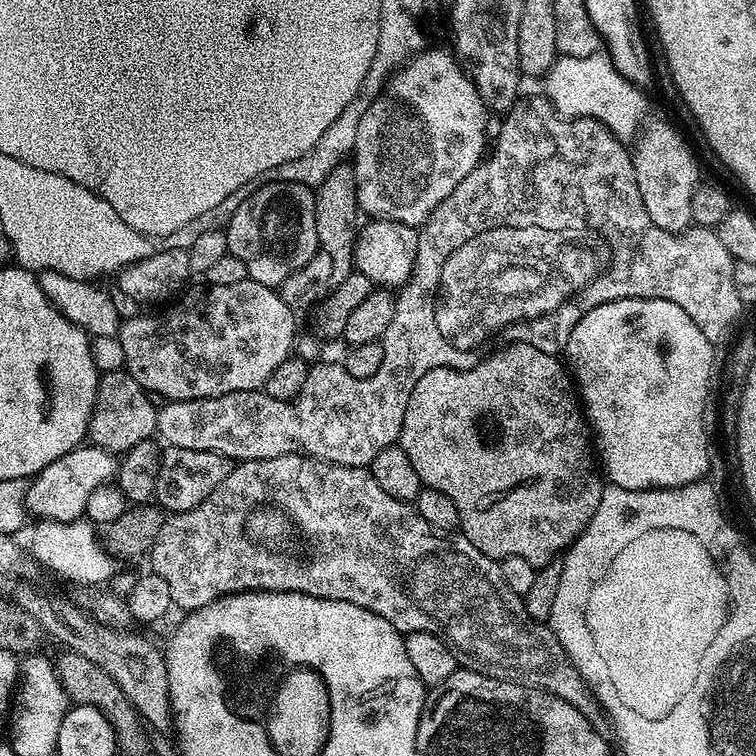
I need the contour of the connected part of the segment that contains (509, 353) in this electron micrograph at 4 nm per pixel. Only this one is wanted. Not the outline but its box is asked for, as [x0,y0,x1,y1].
[398,342,605,568]

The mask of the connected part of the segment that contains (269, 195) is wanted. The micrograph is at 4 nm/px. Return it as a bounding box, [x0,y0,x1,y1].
[224,178,319,289]

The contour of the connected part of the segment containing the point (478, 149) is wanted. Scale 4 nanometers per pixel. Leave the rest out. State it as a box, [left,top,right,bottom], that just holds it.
[354,48,486,226]

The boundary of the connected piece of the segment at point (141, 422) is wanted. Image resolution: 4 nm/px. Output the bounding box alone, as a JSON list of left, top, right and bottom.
[88,370,158,454]

